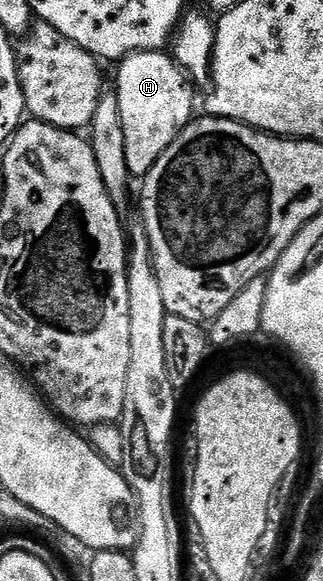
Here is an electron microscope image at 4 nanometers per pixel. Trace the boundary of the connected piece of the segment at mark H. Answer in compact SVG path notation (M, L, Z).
M167 51L131 52L119 61L114 91L122 114L122 131L126 137L126 166L129 177L143 178L158 158L178 138L182 129L191 124L193 85L179 64Z

